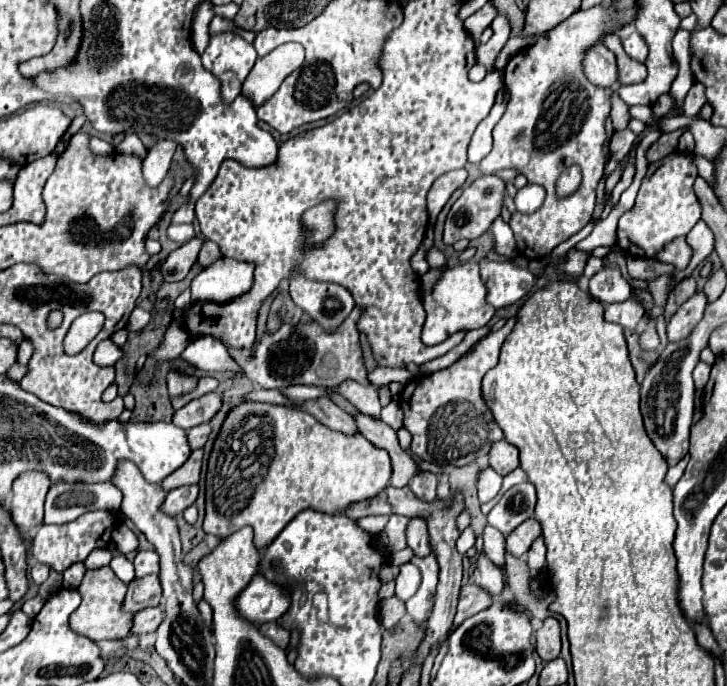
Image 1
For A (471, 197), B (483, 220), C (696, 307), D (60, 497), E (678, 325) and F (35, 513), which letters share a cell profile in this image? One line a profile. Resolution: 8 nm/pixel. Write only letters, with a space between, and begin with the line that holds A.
A B
C E
D
F

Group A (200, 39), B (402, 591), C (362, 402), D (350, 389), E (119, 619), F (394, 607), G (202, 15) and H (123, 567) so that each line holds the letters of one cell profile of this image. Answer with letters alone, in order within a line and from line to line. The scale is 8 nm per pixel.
A G
B
C D
E
F
H

